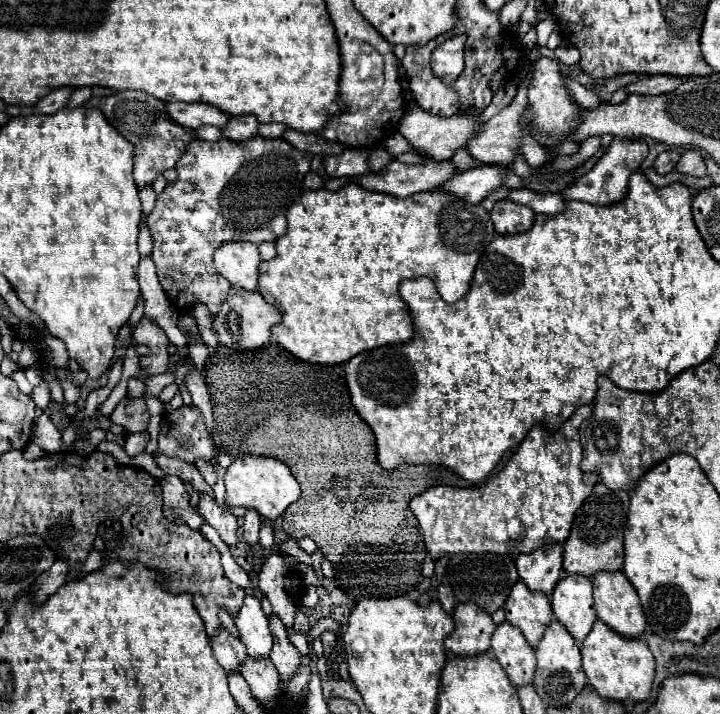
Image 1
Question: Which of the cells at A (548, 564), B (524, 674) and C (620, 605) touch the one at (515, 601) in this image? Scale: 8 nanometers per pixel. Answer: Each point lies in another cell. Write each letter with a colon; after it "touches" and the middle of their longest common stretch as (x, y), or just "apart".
A: touches (531, 590)
B: touches (520, 632)
C: apart

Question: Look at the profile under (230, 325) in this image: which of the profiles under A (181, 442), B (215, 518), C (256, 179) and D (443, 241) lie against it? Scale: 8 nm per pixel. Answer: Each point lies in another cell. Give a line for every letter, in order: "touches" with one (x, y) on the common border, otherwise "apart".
A: apart
B: apart
C: touches (223, 301)
D: touches (276, 308)

